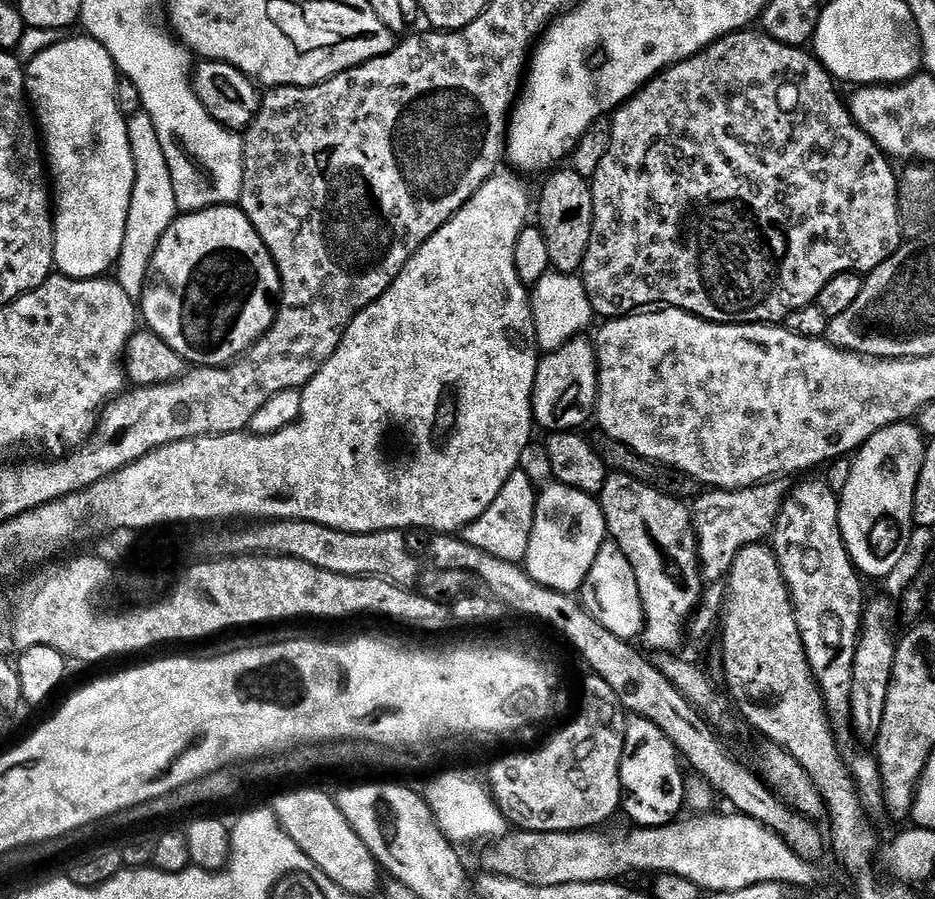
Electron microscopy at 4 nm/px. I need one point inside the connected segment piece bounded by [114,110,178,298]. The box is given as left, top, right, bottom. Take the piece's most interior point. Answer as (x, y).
(153, 209)

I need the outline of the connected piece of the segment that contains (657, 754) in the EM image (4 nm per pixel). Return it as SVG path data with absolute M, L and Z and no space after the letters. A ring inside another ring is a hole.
M639 715L627 717L624 749L620 763L620 781L624 787L622 808L641 828L663 828L673 823L686 808L685 765L677 748L655 722Z

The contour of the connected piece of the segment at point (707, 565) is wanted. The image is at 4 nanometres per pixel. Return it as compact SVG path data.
M717 488L701 491L695 497L692 509L692 524L696 527L696 543L700 549L700 567L705 581L723 581L732 571L732 563L742 549L751 544L767 541L771 537L776 520L780 514L774 514L775 520L770 520L770 526L760 528L756 532L746 534L746 520L734 518L734 488Z

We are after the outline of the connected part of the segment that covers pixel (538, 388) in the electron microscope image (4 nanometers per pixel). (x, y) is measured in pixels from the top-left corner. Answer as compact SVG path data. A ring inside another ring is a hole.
M580 334L568 338L560 347L554 347L547 354L541 355L540 365L534 378L532 391L532 414L537 425L549 430L580 430L584 419L593 415L596 395L600 393L600 367L596 361L596 346L587 335Z

